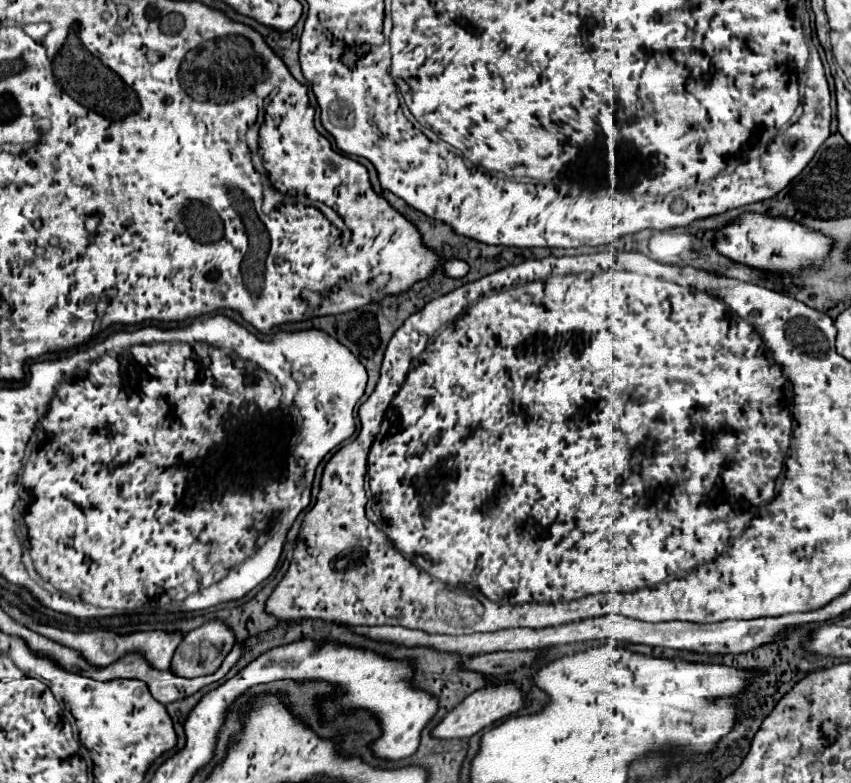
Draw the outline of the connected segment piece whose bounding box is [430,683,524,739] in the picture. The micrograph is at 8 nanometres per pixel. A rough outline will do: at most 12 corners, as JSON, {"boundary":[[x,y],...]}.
{"boundary":[[516,683],[468,695],[430,731],[468,739],[524,707]]}

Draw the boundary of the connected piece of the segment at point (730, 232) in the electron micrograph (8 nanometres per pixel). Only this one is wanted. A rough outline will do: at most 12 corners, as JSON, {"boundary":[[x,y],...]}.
{"boundary":[[744,213],[716,235],[760,271],[820,265],[832,241],[784,217]]}

